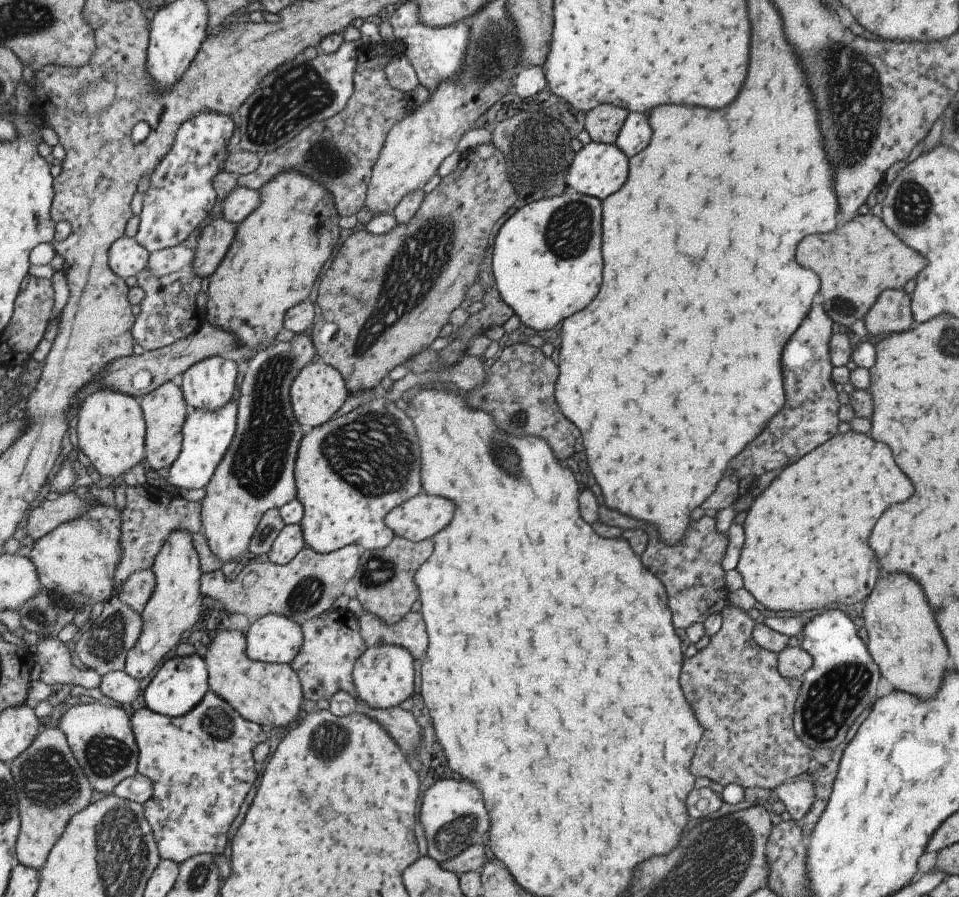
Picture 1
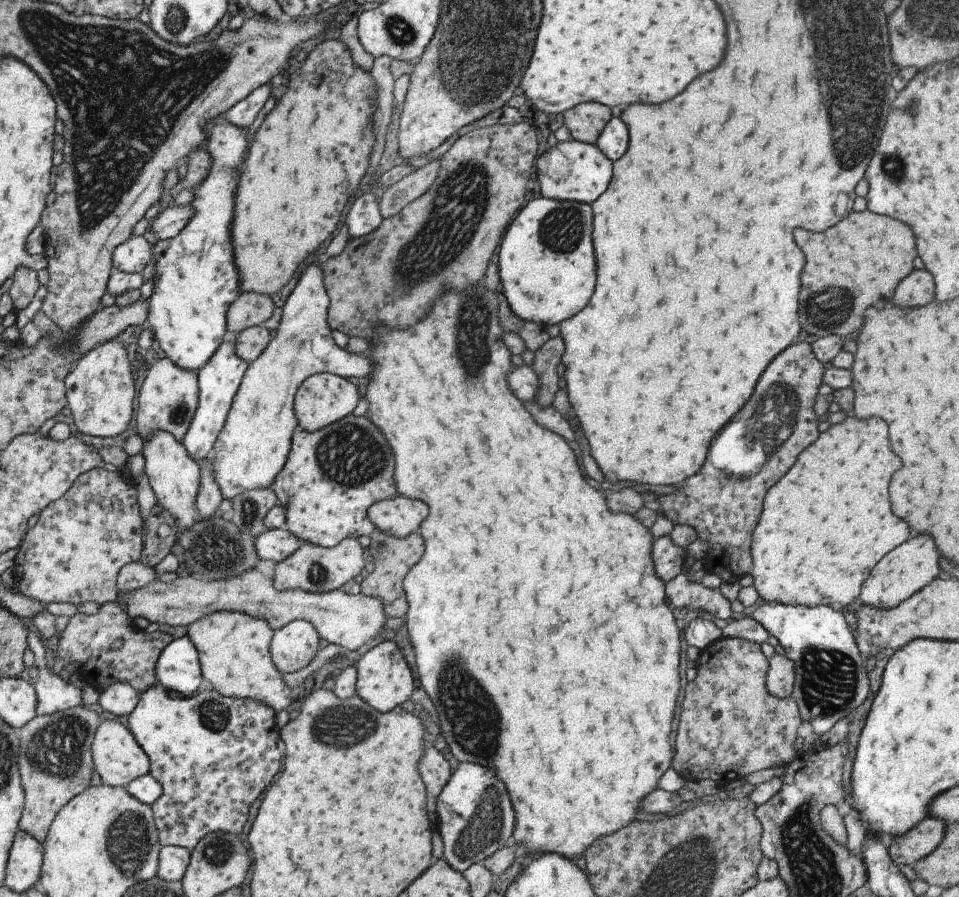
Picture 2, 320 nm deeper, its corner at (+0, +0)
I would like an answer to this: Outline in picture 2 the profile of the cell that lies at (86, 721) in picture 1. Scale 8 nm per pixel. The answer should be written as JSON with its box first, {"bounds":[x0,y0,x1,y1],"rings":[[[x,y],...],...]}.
{"bounds":[90,720,148,787],"rings":[[[105,720],[98,724],[94,732],[94,739],[90,744],[90,753],[94,769],[98,772],[103,784],[124,787],[128,782],[148,774],[147,755],[135,742],[130,730],[119,722]]]}

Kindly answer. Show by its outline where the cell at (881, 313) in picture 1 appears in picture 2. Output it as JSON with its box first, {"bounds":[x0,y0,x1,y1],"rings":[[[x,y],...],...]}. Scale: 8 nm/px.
{"bounds":[893,270,933,306],"rings":[[[913,270],[903,278],[893,296],[893,304],[897,306],[923,306],[929,300],[933,300],[933,280],[925,270]]]}

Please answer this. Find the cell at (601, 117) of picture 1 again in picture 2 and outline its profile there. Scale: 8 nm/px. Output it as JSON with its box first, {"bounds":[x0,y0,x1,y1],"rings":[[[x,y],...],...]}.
{"bounds":[562,103,611,145],"rings":[[[581,103],[562,112],[563,126],[571,140],[594,145],[599,132],[611,118],[607,106],[599,103]]]}

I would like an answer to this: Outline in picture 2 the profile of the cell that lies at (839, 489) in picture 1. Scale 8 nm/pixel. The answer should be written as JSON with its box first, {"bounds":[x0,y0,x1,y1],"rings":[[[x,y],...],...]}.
{"bounds":[748,418,909,607],"rings":[[[845,418],[841,422],[829,425],[827,430],[820,432],[815,442],[801,451],[795,464],[765,493],[762,500],[762,511],[757,524],[752,532],[750,544],[750,557],[752,560],[748,574],[753,579],[753,587],[759,596],[759,602],[781,603],[784,605],[801,605],[814,607],[817,605],[841,604],[845,606],[857,598],[861,590],[862,582],[869,576],[869,572],[890,550],[899,546],[909,538],[909,528],[903,520],[897,520],[893,512],[889,510],[889,496],[887,496],[887,482],[889,476],[901,466],[899,458],[889,450],[887,446],[887,424],[881,418],[869,418],[869,420],[857,420],[857,418]]]}

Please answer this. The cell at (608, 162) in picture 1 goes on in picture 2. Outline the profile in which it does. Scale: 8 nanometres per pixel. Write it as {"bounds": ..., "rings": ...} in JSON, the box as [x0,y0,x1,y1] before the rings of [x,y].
{"bounds":[534,141,611,205],"rings":[[[579,141],[557,142],[535,160],[534,176],[540,185],[540,196],[558,201],[575,201],[590,205],[601,196],[611,178],[611,162],[595,145]]]}

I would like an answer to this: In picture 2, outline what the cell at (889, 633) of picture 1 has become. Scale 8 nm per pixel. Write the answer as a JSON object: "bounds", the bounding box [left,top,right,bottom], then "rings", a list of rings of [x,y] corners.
{"bounds":[859,534,937,608],"rings":[[[925,534],[905,540],[890,550],[869,572],[862,582],[859,600],[862,604],[875,608],[891,608],[902,600],[908,599],[914,592],[929,584],[937,576],[937,550],[933,540]]]}

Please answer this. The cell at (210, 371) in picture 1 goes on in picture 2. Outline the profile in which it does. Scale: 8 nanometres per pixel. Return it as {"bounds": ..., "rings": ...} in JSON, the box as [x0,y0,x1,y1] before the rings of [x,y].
{"bounds":[146,115,248,372],"rings":[[[222,115],[208,120],[204,126],[204,134],[206,140],[201,148],[207,151],[210,157],[208,173],[204,181],[191,190],[192,199],[187,203],[191,216],[185,226],[175,236],[159,239],[150,248],[154,262],[154,279],[151,296],[146,302],[146,319],[153,338],[157,340],[157,346],[173,364],[193,372],[203,367],[215,349],[228,337],[225,311],[239,295],[238,270],[233,264],[233,252],[229,240],[229,222],[233,218],[234,194],[239,176],[236,170],[238,165],[242,165],[248,144],[245,139],[245,127],[238,127],[225,121]]]}

